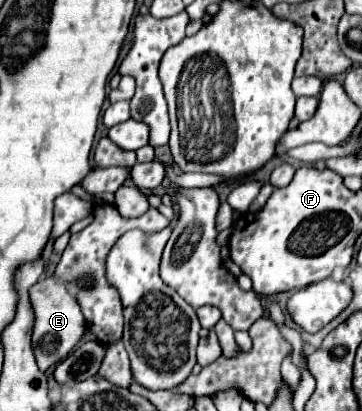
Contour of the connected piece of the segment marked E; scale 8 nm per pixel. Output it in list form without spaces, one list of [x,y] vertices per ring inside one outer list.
[[[42,277],[38,283],[30,287],[28,295],[34,311],[34,325],[32,325],[34,357],[40,371],[48,371],[52,365],[64,361],[68,353],[76,347],[86,329],[86,319],[80,311],[78,301],[68,293],[66,285],[62,281],[56,281],[54,277]]]

